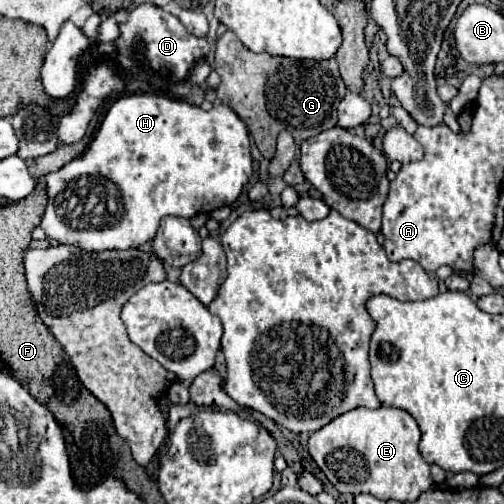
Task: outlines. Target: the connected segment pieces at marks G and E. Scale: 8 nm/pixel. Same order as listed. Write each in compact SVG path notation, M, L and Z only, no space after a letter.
M225 31L217 39L217 53L215 53L213 67L221 77L221 85L217 87L217 97L245 121L245 125L249 127L251 139L255 141L255 145L259 147L265 159L275 157L275 143L281 131L289 131L299 147L305 139L317 137L321 131L327 131L337 125L337 107L339 107L339 101L345 97L347 87L339 75L335 59L299 61L289 57L275 57L269 53L253 53L237 39L233 31Z
M385 405L379 409L357 407L353 411L347 411L339 417L335 417L331 423L321 427L319 431L311 433L307 449L339 493L351 493L351 495L369 493L383 501L397 499L397 501L405 503L405 501L415 501L423 491L427 491L433 485L429 465L417 451L419 439L421 439L421 433L419 433L417 421L407 411L395 409L395 407L385 407Z

